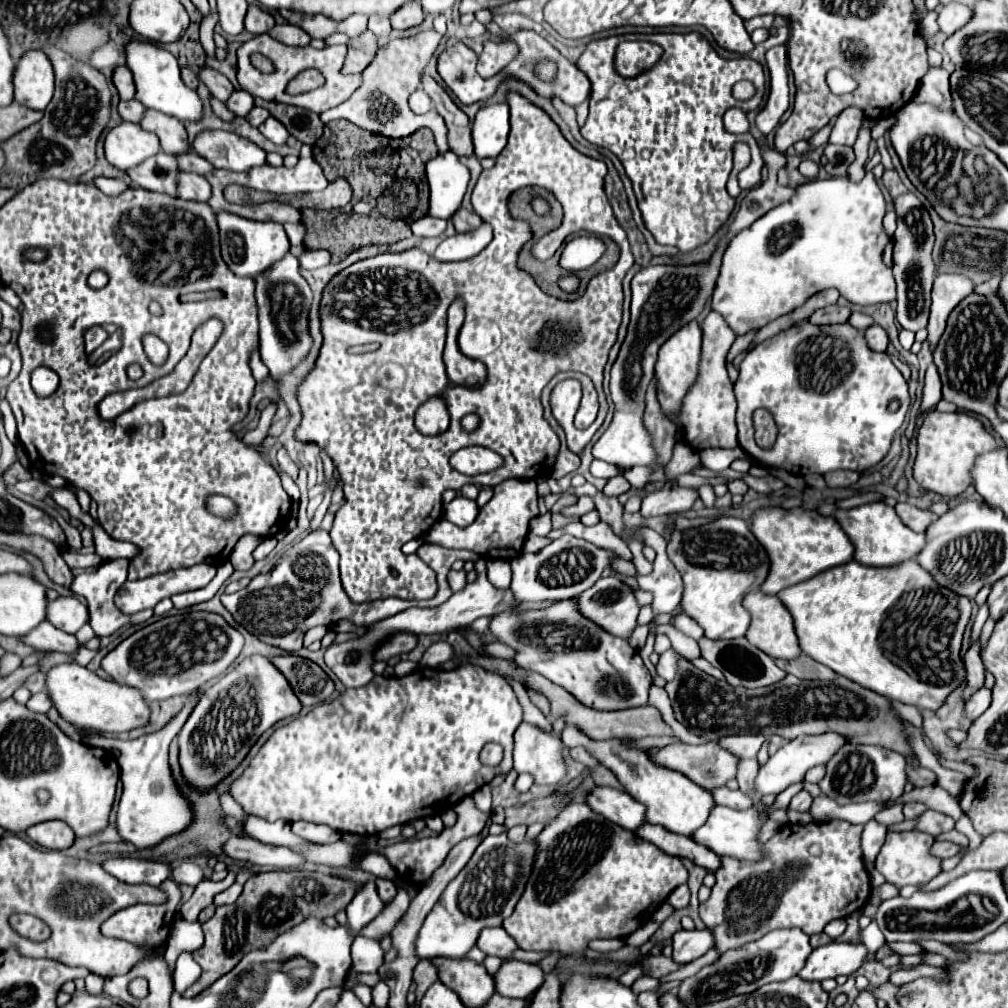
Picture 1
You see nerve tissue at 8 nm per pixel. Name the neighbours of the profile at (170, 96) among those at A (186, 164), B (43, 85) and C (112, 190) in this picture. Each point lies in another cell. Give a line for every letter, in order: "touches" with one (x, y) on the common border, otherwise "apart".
A: apart
B: apart
C: apart

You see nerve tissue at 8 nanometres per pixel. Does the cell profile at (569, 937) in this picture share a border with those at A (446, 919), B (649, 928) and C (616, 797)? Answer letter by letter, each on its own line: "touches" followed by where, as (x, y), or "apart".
A: touches (525, 883)
B: touches (637, 928)
C: touches (608, 820)

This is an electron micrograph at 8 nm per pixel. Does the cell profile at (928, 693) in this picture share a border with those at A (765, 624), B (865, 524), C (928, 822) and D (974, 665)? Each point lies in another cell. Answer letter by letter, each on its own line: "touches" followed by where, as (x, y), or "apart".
A: touches (793, 622)
B: touches (882, 566)
C: apart
D: touches (965, 669)

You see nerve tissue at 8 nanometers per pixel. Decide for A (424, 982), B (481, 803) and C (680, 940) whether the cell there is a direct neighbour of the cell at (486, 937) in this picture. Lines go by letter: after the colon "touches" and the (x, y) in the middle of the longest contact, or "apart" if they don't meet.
A: apart
B: apart
C: apart

